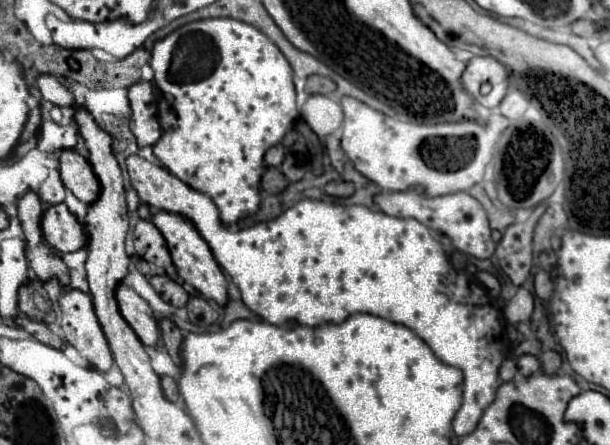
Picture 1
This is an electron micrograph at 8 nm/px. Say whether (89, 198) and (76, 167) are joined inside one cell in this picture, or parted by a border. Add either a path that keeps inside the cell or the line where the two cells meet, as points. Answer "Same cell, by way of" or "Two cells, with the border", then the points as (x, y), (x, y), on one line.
Same cell, by way of (74, 187)

